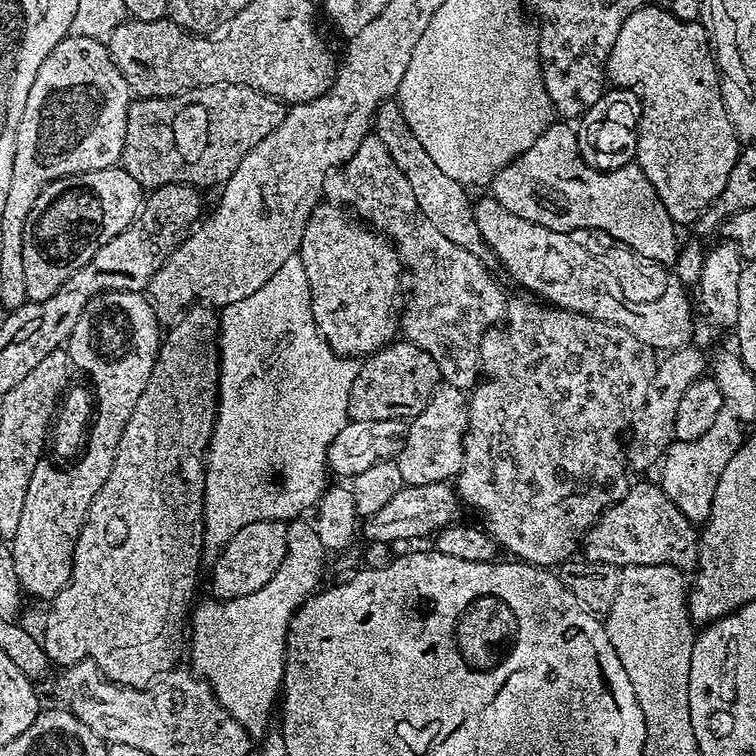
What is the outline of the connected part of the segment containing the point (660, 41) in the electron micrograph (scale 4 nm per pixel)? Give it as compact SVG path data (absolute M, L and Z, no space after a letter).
M649 6L634 10L634 14L622 22L618 38L614 38L614 46L608 55L606 76L615 87L625 88L640 100L635 163L640 165L642 174L646 174L650 186L654 186L673 224L695 225L698 217L718 198L718 194L726 190L726 178L730 178L730 170L734 170L742 151L742 141L724 105L722 77L710 47L709 29L696 20L679 20L665 8Z

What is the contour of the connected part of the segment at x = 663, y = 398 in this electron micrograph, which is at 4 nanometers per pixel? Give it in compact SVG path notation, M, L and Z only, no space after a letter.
M688 344L669 351L665 355L668 357L659 361L654 378L650 382L650 390L646 390L646 402L633 420L630 435L626 440L626 464L633 473L644 472L652 467L655 469L674 442L674 418L678 414L678 402L682 402L692 383L705 375L710 362L709 357L704 357L702 349L693 346Z

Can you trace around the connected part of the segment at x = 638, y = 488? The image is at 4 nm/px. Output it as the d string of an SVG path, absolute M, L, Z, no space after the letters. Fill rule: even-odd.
M633 483L627 494L618 503L611 504L584 533L582 556L592 564L612 564L621 570L636 566L654 566L655 564L669 564L671 568L692 570L700 563L700 537L697 525L688 520L682 514L682 510L678 510L678 506L674 506L674 502L670 502L670 498L659 483Z

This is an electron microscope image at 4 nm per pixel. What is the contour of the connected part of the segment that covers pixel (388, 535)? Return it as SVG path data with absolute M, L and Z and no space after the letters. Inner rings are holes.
M448 482L426 486L405 486L362 524L362 536L376 544L400 544L403 540L420 540L423 536L435 537L437 532L450 528L461 519L462 501L453 485Z

